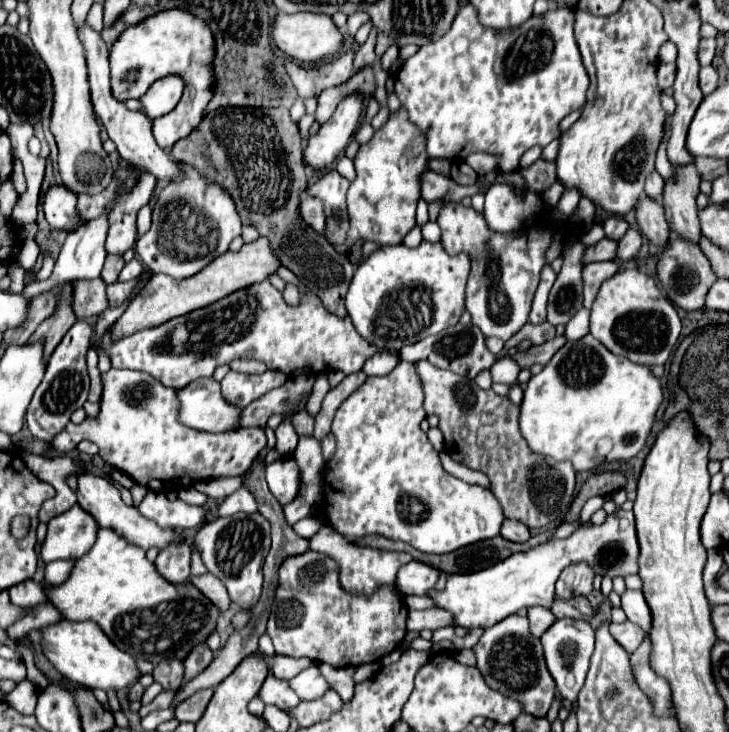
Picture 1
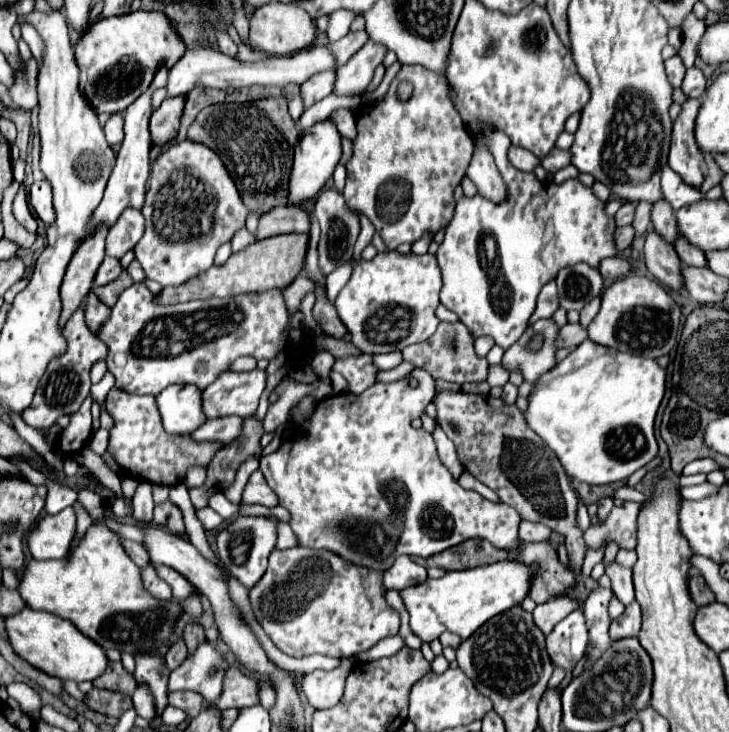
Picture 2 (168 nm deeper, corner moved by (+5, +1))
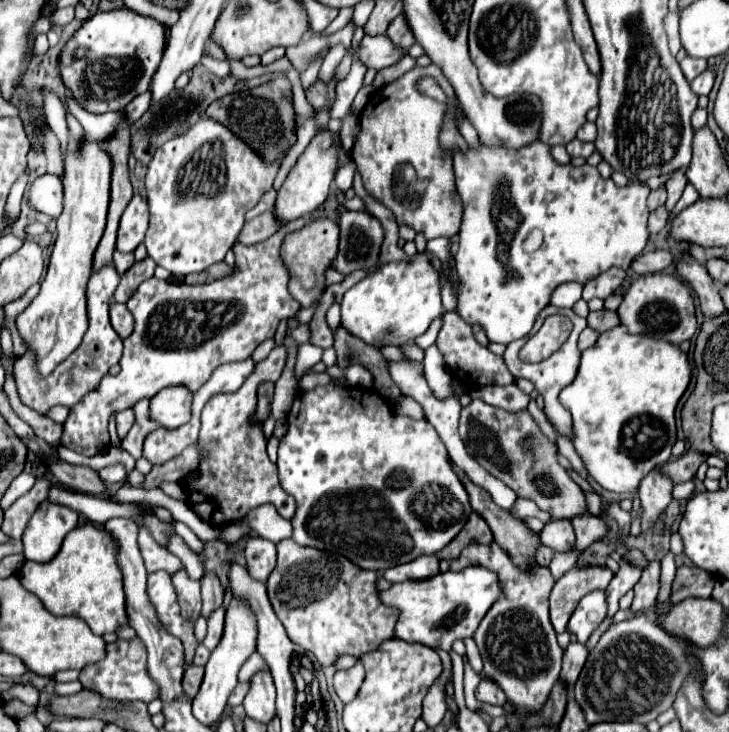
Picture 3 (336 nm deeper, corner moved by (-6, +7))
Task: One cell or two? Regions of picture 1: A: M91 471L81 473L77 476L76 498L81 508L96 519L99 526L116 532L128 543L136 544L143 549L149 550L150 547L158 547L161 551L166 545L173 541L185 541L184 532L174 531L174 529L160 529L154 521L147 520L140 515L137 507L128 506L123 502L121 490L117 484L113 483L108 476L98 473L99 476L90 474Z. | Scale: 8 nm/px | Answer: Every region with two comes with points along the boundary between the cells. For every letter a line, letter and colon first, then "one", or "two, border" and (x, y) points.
A: one

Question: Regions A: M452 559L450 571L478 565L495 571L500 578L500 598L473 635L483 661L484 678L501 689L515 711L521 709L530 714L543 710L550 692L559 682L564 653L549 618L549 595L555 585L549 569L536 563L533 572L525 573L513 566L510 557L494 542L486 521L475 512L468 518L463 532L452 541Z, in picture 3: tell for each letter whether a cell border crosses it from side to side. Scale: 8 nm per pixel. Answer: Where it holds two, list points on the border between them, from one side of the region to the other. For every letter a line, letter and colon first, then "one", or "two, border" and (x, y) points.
A: two, border (493, 542), (484, 545), (470, 544), (453, 560)

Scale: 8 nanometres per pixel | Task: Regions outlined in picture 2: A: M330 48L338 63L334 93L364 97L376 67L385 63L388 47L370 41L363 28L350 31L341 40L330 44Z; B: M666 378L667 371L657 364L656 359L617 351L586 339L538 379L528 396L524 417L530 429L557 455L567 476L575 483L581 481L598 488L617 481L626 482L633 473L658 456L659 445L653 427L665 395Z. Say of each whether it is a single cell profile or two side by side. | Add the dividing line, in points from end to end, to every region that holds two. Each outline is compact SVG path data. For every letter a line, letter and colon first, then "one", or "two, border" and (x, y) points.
A: two, border (368, 40), (343, 64), (338, 66)
B: one

